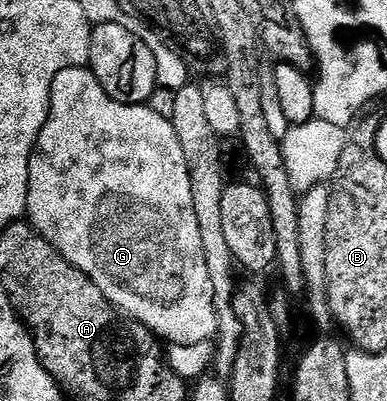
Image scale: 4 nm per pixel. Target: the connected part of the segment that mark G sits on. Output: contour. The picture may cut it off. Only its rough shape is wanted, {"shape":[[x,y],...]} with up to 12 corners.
{"shape":[[60,71],[27,219],[166,344],[216,336],[172,118]]}

